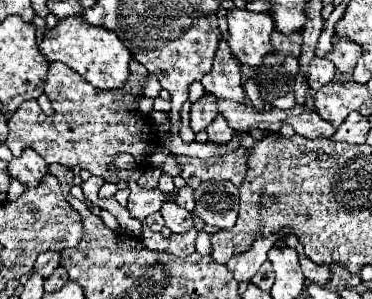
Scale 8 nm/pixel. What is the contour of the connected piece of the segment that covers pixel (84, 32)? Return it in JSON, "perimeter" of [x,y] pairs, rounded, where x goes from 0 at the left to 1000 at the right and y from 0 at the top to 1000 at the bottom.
{"perimeter":[[[180,54],[180,60],[159,67],[159,80],[148,94],[126,100],[116,120],[116,140],[110,140],[110,181],[121,181],[121,194],[132,207],[180,214],[191,234],[207,234],[239,281],[250,281],[272,301],[298,301],[298,294],[331,288],[331,274],[341,274],[347,207],[358,201],[358,187],[331,154],[331,140],[320,140],[309,107],[298,107],[288,94],[245,87],[212,54]]]}

